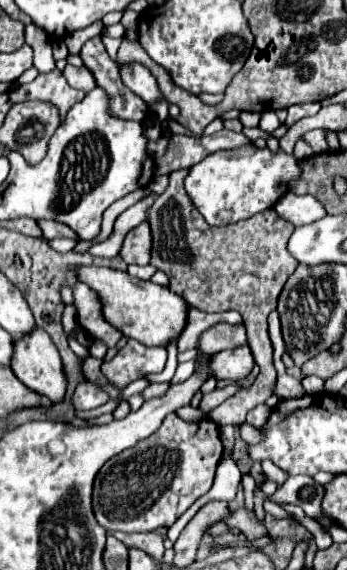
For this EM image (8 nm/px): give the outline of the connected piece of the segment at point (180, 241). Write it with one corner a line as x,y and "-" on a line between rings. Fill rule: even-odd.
176,170
170,174
168,188
156,196
156,202
150,208
148,220
152,228
152,260
150,264
162,272
166,272
170,280
170,290
180,294
190,306
202,312
224,312
238,310
244,318
244,326
248,330
250,350
254,354
256,364
260,366
260,374
256,382
246,390
230,396
218,407
209,412
220,426
226,424
242,424
246,414
266,402
276,388
276,370
272,364
272,344
268,338
266,318
272,310
276,310
276,300
286,284
286,278
296,270
298,262
288,254
286,244
294,226
278,218
274,210
264,210
254,218
242,220
238,224
228,224
220,228
208,226
202,214
198,214
196,206
190,202
190,196
184,190
184,178
188,170
-
242,276
254,276
256,284
250,288
236,288

